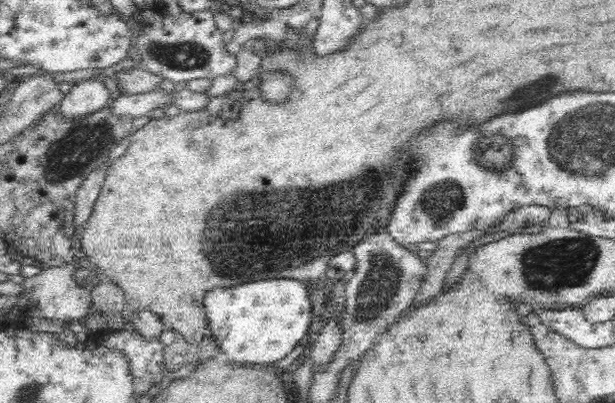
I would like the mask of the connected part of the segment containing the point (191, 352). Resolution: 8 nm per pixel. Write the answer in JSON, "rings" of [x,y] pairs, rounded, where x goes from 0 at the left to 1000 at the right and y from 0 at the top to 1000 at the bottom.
{"rings":[[[341,829],[322,851],[309,851],[302,841],[283,844],[267,861],[265,906],[268,926],[280,923],[317,898],[332,898],[338,888],[358,886],[358,871],[350,851],[350,839]]]}

